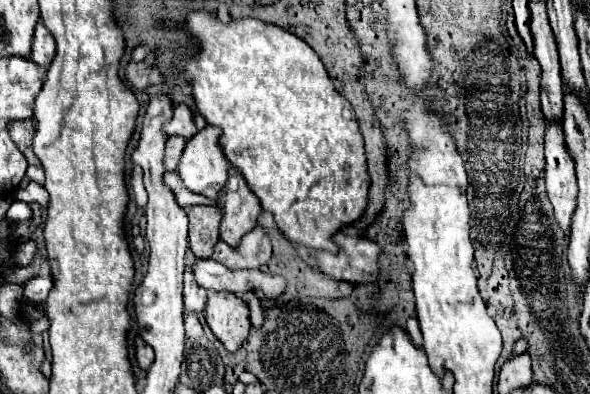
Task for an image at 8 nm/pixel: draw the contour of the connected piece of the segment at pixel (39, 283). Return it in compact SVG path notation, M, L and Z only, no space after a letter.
M49 274L35 276L35 278L31 278L31 280L25 282L23 294L25 294L25 298L29 298L35 304L43 304L43 300L47 298L51 286L53 286L53 282L51 282L51 276Z

